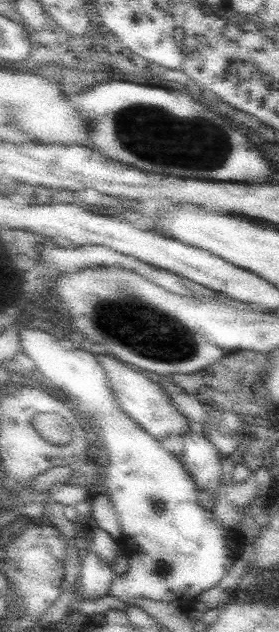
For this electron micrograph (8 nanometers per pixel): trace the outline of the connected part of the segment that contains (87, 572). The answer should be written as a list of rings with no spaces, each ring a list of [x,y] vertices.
[[[86,547],[84,549],[88,555],[86,559],[82,559],[82,567],[80,567],[80,599],[88,599],[88,601],[96,601],[100,597],[108,595],[108,589],[112,585],[112,581],[116,579],[116,573],[110,569],[112,565],[108,565],[104,559],[100,559],[100,555],[96,555],[94,549]]]

